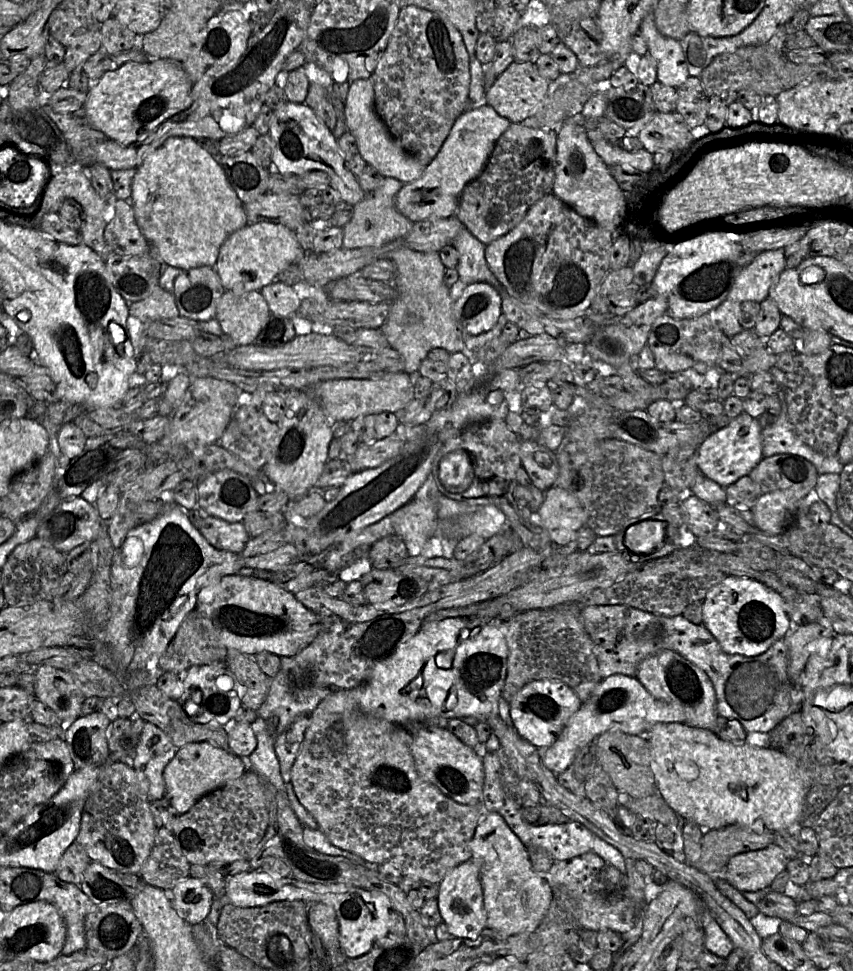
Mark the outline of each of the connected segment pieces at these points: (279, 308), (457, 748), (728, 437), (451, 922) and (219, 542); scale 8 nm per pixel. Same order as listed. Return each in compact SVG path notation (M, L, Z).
M275 280L260 292L272 315L290 318L297 315L301 300L292 286Z
M409 724L404 727L412 731L412 755L419 775L457 803L467 805L481 802L484 786L482 759L447 729L423 726L412 730L414 726Z
M742 413L724 427L714 429L697 448L697 468L706 477L726 488L751 471L762 460L763 424L758 418Z
M470 859L452 869L439 884L438 908L443 922L455 938L476 939L487 928L480 865Z
M205 515L199 532L216 549L241 554L251 539L242 522L230 523L225 520Z

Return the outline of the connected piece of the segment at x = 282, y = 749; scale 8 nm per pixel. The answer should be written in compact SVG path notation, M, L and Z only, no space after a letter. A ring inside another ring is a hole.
M309 714L298 717L284 732L275 737L275 753L284 783L291 781L291 769L309 725L309 718Z

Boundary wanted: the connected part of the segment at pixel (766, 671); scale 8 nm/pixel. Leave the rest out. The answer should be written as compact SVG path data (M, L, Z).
M618 604L618 605L601 605L601 606L583 607L581 611L581 617L582 617L582 621L584 624L584 628L592 641L593 653L596 658L599 673L602 679L608 678L609 676L612 676L612 675L625 675L629 677L635 677L637 670L638 670L638 666L644 659L650 656L653 656L661 651L670 650L670 651L673 651L679 654L680 656L688 660L690 663L695 665L703 673L705 673L714 691L715 706L716 706L717 714L721 717L738 721L746 732L770 733L781 720L791 715L792 713L800 710L800 707L803 701L803 694L802 694L799 683L792 684L788 677L789 659L788 659L788 649L787 649L785 638L780 639L777 642L775 642L763 654L760 654L755 657L745 657L742 655L728 655L724 653L721 650L718 643L716 642L716 640L701 624L700 625L691 624L683 617L683 615L678 615L674 617L659 616L659 615L651 614L651 613L627 606L627 605Z

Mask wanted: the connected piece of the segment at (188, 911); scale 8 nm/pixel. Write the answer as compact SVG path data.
M190 876L176 884L169 895L174 909L192 926L207 921L215 898L209 887Z

